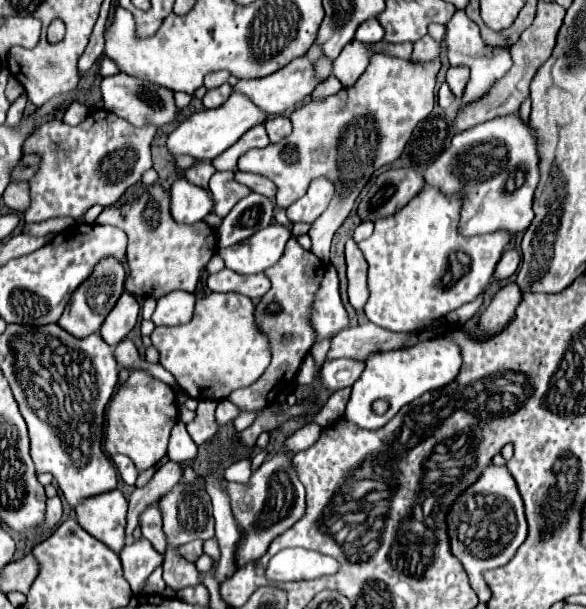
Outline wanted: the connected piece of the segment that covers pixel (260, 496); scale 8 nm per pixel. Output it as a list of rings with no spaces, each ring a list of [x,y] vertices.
[[[278,452],[268,456],[268,460],[252,474],[248,484],[236,484],[224,480],[224,490],[230,496],[232,514],[240,524],[244,536],[240,536],[240,548],[236,548],[236,566],[242,568],[250,562],[256,562],[266,550],[274,536],[284,534],[292,524],[296,524],[306,510],[304,486],[298,480],[292,464],[292,454]]]

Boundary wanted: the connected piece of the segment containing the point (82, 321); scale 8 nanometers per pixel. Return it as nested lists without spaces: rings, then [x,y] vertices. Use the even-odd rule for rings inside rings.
[[[110,256],[106,260],[102,260],[102,264],[94,268],[92,276],[88,276],[88,280],[84,280],[84,284],[80,284],[80,288],[76,288],[76,292],[72,294],[72,300],[70,300],[68,308],[64,310],[58,324],[66,332],[70,332],[72,336],[78,336],[78,338],[98,332],[104,318],[114,308],[114,304],[118,302],[118,298],[124,290],[124,278],[126,278],[126,268],[120,264],[120,260],[112,260]]]

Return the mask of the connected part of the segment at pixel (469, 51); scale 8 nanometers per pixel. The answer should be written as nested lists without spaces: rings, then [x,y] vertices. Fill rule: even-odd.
[[[458,10],[452,16],[452,20],[446,24],[444,48],[446,48],[448,60],[450,60],[452,66],[464,64],[464,66],[470,68],[470,80],[466,84],[466,92],[464,92],[460,104],[468,104],[468,102],[474,102],[474,100],[482,98],[490,90],[490,86],[494,84],[494,80],[502,78],[510,70],[510,66],[512,66],[512,58],[510,58],[508,48],[490,48],[490,46],[486,46],[484,40],[480,38],[478,26],[466,16],[464,10]]]

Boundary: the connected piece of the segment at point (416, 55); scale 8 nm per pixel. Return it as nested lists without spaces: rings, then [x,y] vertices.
[[[426,34],[420,42],[414,42],[412,60],[414,60],[414,62],[428,62],[428,60],[440,56],[440,50],[442,50],[442,44],[436,42],[434,38],[430,38],[430,36]]]

